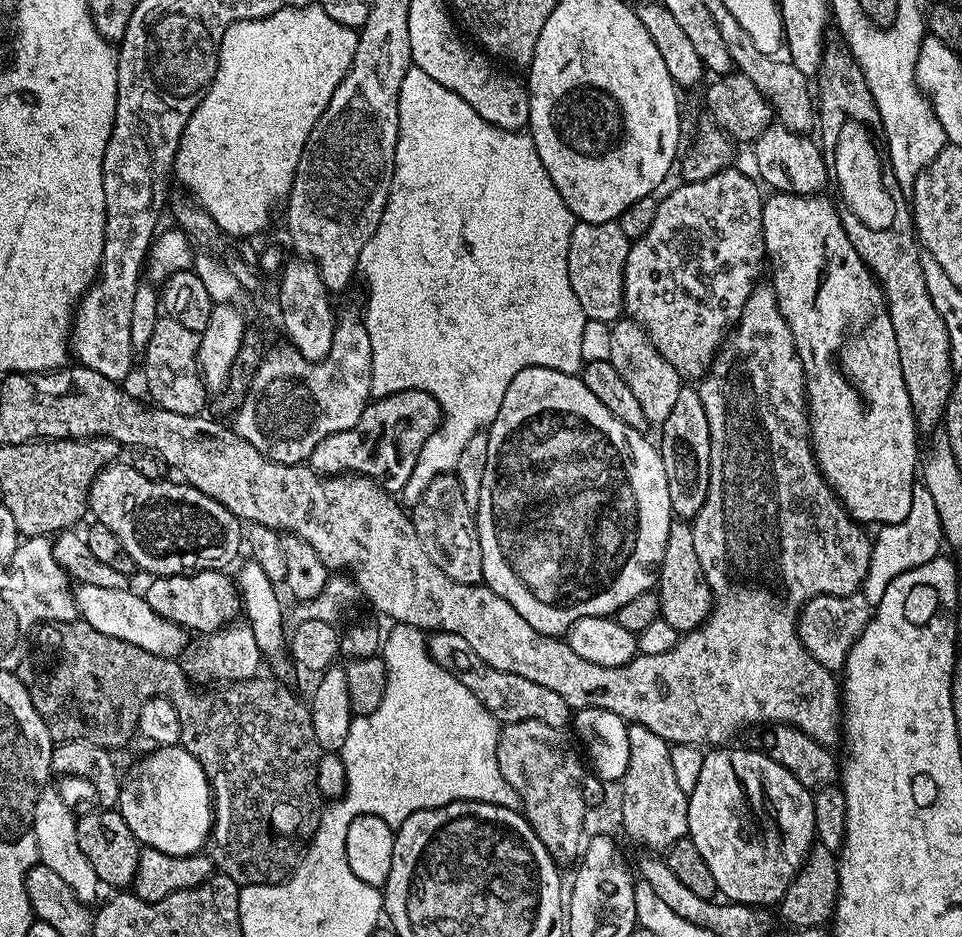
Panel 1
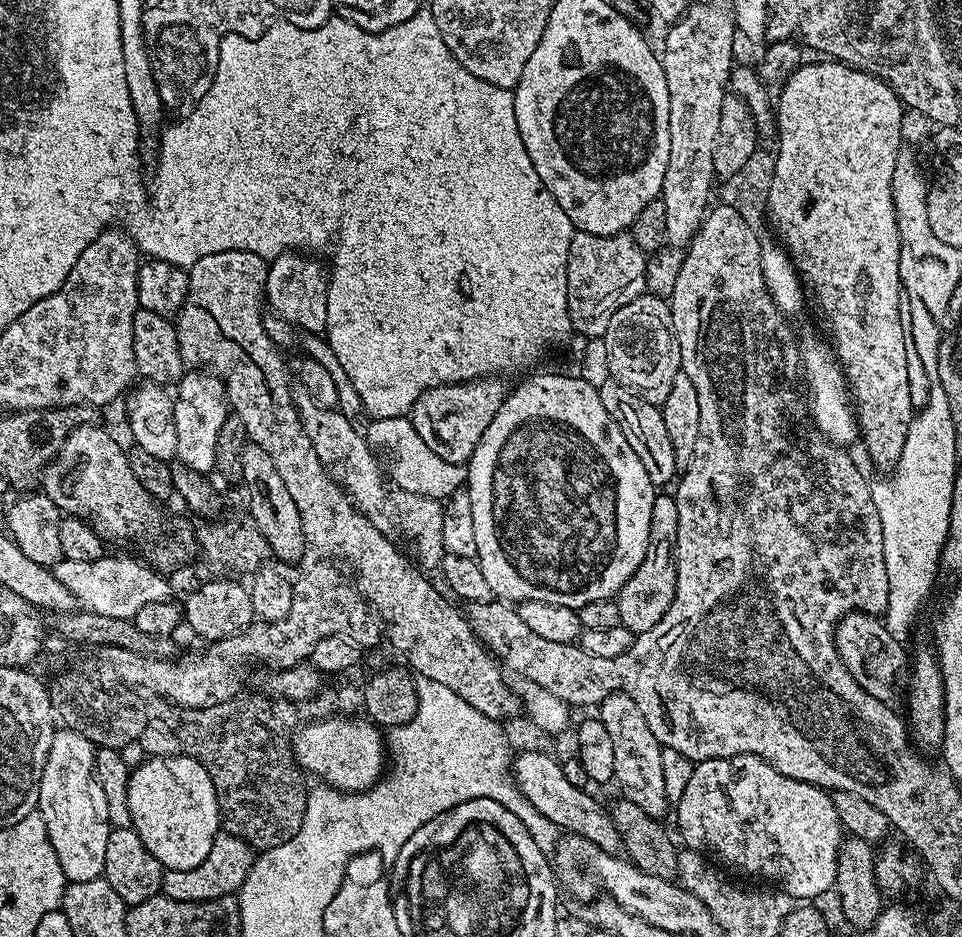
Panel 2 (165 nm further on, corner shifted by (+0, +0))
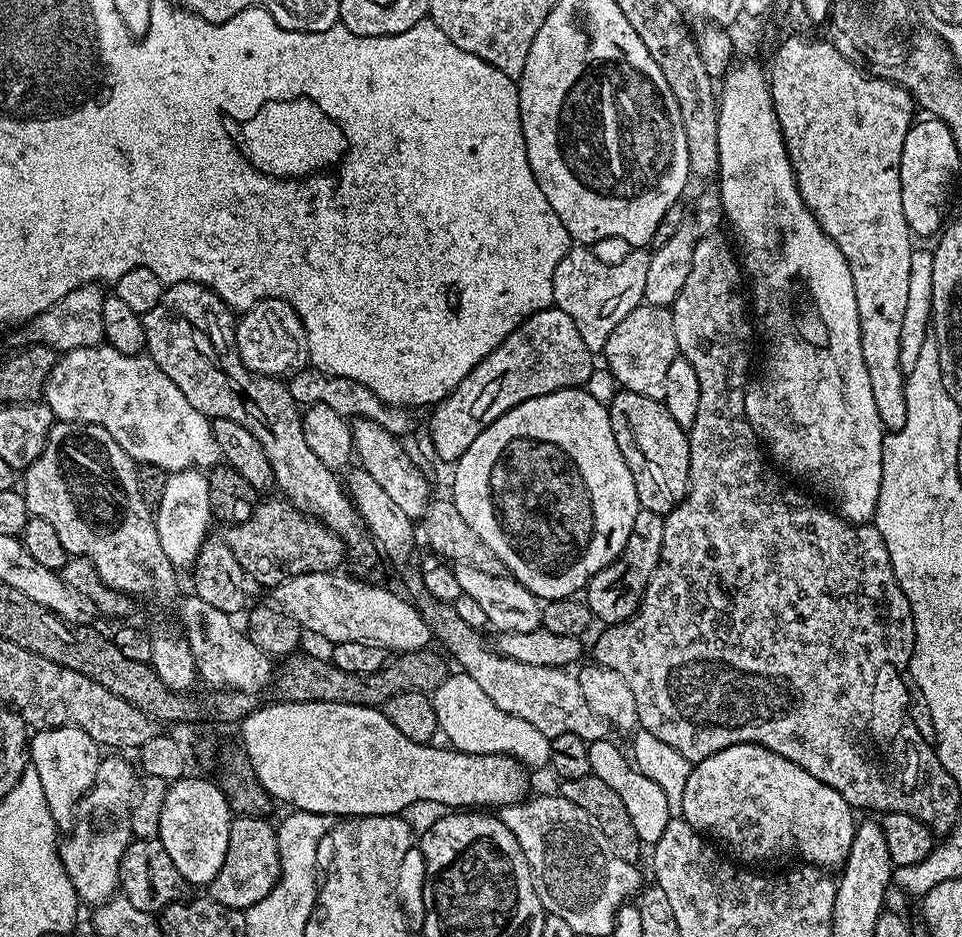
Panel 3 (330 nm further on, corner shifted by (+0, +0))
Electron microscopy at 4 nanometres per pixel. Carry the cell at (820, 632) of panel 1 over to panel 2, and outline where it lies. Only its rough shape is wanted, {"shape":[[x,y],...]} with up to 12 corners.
{"shape":[[848,612],[836,649],[866,694],[895,701],[903,644],[880,616]]}

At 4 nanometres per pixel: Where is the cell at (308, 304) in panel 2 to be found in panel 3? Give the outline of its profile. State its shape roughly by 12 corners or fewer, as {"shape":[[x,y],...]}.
{"shape":[[285,300],[236,320],[249,372],[287,377],[309,367],[310,342]]}

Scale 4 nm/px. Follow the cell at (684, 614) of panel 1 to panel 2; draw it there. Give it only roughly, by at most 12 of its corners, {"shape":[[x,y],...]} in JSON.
{"shape":[[657,494],[642,566],[614,599],[650,630],[674,602],[678,502]]}

